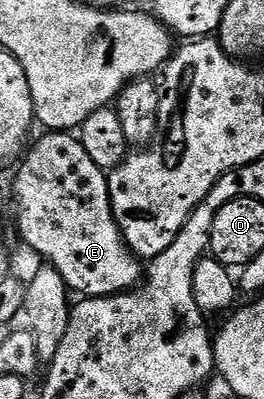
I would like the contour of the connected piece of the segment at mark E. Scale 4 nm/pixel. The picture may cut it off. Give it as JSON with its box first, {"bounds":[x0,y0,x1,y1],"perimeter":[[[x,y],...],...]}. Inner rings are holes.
{"bounds":[16,132,142,297],"perimeter":[[[48,132],[30,148],[16,176],[16,224],[21,238],[44,259],[41,261],[56,268],[63,279],[68,276],[65,282],[69,289],[73,293],[81,292],[81,297],[117,296],[120,292],[132,291],[141,283],[142,261],[128,248],[120,233],[105,169],[99,168],[94,158],[86,154],[83,143],[75,135],[66,132]]]}

